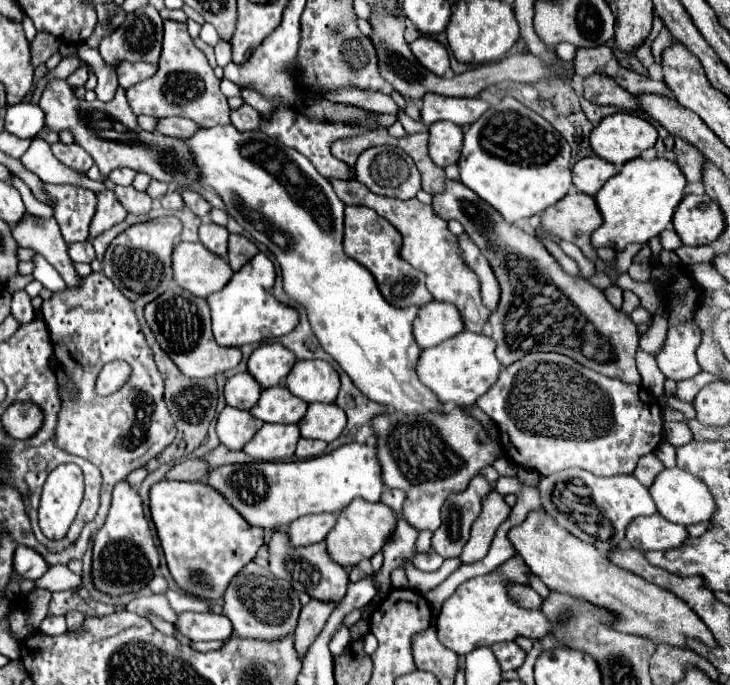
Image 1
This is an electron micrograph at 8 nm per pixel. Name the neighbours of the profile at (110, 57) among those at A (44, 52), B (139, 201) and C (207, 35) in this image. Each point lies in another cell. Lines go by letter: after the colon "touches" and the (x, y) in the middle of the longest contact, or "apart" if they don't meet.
A: apart
B: apart
C: apart

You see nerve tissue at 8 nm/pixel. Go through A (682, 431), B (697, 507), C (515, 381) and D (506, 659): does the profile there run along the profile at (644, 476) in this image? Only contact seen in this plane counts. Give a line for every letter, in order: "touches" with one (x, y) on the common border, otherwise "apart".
A: apart
B: touches (655, 477)
C: touches (638, 461)
D: apart

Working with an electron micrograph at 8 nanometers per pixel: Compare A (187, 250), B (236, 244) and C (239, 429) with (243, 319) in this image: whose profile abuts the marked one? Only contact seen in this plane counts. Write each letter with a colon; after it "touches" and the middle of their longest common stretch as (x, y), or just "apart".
A: touches (223, 287)
B: touches (246, 263)
C: apart

